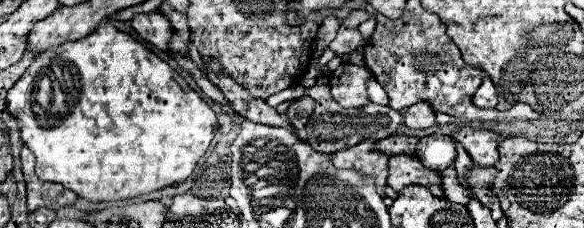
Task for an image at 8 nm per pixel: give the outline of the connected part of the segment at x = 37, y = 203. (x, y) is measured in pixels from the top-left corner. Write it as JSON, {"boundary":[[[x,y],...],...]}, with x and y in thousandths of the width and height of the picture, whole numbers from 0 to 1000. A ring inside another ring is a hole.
{"boundary":[[[38,645],[38,750],[41,750],[41,785],[45,785],[45,829],[48,829],[48,925],[62,925],[68,908],[82,908],[82,917],[103,917],[113,899],[99,899],[99,864],[110,855],[110,820],[106,811],[92,811],[92,803],[79,803],[68,794],[58,759],[58,671],[48,645]]]}

